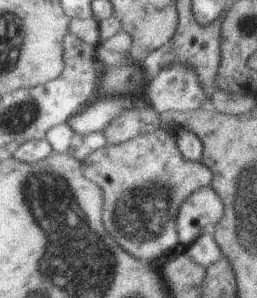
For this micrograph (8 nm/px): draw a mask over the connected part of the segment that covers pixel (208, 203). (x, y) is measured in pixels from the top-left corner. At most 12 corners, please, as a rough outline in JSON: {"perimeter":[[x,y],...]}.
{"perimeter":[[208,186],[181,205],[175,229],[189,246],[224,217]]}

